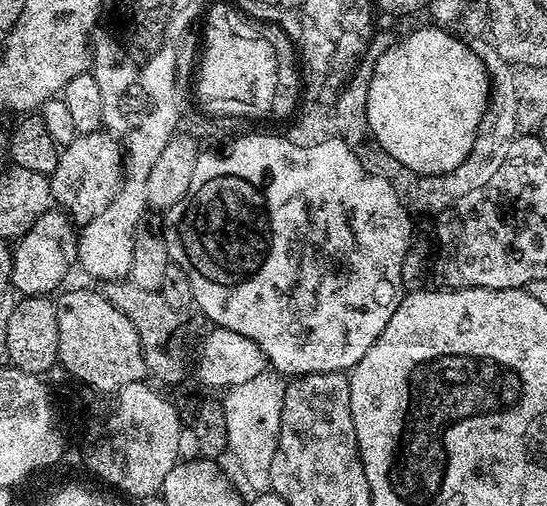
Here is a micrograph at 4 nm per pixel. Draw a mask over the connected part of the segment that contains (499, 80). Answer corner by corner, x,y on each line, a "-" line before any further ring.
485,35
478,36
475,40
471,39
469,45
472,51
478,55
480,62
486,68
486,74
490,78
490,94
486,102
486,113
480,118
480,126
476,130
476,138
472,142
472,150
456,170
445,172
439,176
421,176
416,170
408,170
396,158
387,155
378,155
376,150
360,152
361,159
368,162
373,175
382,176
396,190
398,200
405,204
411,213
431,212
450,212
454,203
468,190
476,190
500,170
500,162
504,162
506,151
514,137
519,135
520,129
516,116
516,94
518,87
514,84
516,77
515,69
507,60
500,58
496,46

